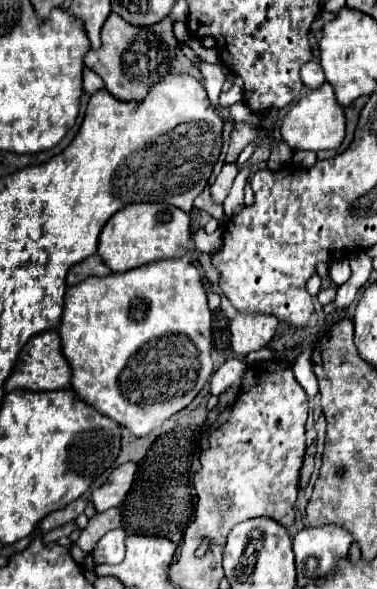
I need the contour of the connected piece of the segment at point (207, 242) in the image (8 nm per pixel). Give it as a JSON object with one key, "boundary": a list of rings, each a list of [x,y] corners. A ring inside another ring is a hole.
{"boundary":[[[218,229],[212,234],[205,234],[205,232],[195,232],[193,242],[197,246],[199,252],[207,252],[207,254],[215,254],[222,246],[223,229]]]}

